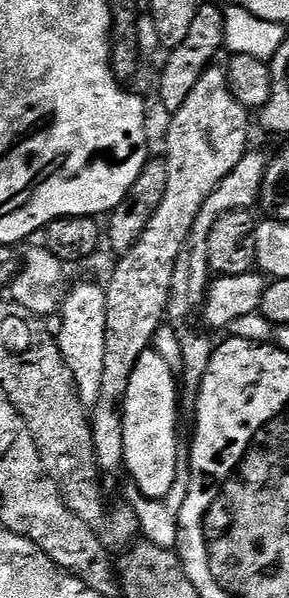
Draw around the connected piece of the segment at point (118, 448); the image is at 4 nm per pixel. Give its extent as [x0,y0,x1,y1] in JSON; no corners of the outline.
[88,65,250,472]

